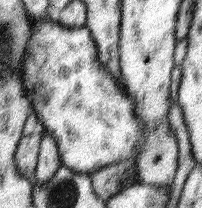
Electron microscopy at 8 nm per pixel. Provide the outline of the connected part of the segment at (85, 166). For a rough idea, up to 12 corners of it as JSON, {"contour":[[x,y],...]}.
{"contour":[[30,17],[23,84],[61,165],[134,157],[136,104],[85,25]]}

